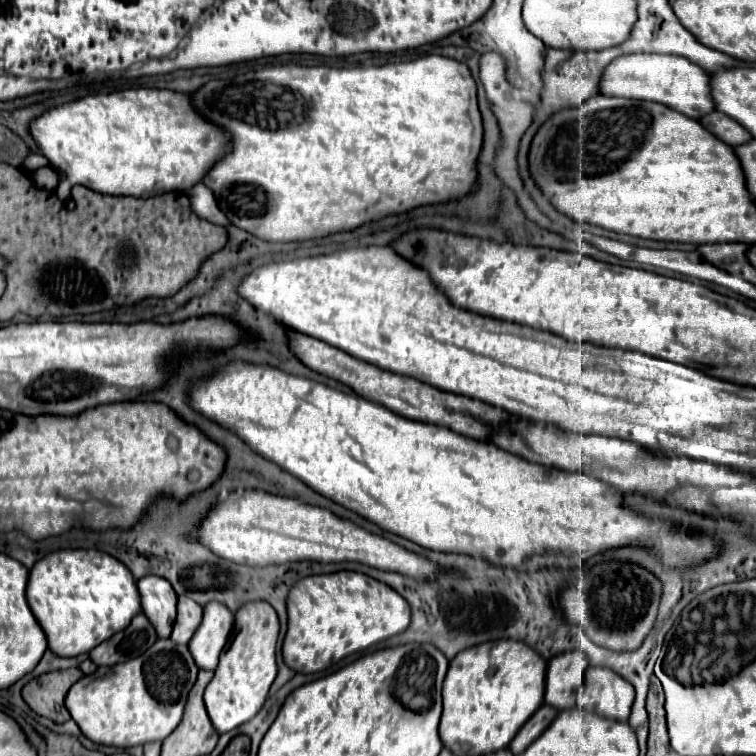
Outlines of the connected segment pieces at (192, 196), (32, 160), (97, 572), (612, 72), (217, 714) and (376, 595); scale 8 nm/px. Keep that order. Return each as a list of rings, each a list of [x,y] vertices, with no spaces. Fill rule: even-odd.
[[[197,183],[193,185],[189,191],[187,191],[187,197],[189,197],[189,203],[193,205],[193,213],[197,213],[199,217],[211,221],[211,223],[217,223],[217,225],[229,225],[227,217],[221,213],[221,209],[217,207],[217,201],[215,201],[215,195],[211,193],[211,189],[207,189],[203,183]]]
[[[29,153],[29,155],[25,157],[23,165],[25,165],[27,171],[35,171],[35,169],[39,169],[39,167],[45,165],[45,157],[39,155],[39,153]]]
[[[63,549],[39,559],[29,575],[27,603],[47,635],[49,649],[59,657],[77,657],[81,653],[89,653],[117,631],[123,631],[131,623],[133,615],[141,611],[141,599],[131,571],[115,557],[97,549]]]
[[[631,53],[613,59],[609,67],[603,69],[599,79],[599,91],[613,97],[629,97],[639,101],[663,103],[687,117],[699,119],[707,115],[713,107],[709,91],[709,73],[691,63],[685,57],[677,55],[657,55],[657,53]]]
[[[245,603],[245,607],[235,613],[233,639],[221,653],[215,677],[205,689],[207,713],[219,733],[227,733],[251,721],[263,709],[269,687],[277,675],[275,645],[279,629],[279,617],[269,603]]]
[[[337,571],[329,575],[313,575],[297,581],[287,599],[287,613],[289,613],[289,629],[283,641],[283,659],[287,667],[297,673],[317,673],[327,669],[331,663],[355,653],[365,651],[375,643],[381,643],[393,635],[403,633],[411,625],[411,607],[397,591],[389,585],[375,581],[363,573],[355,571]]]

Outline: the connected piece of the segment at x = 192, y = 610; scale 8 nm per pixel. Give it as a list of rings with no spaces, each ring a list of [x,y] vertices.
[[[185,595],[178,596],[177,616],[173,633],[171,633],[171,641],[187,645],[191,637],[195,635],[195,631],[199,629],[201,619],[203,619],[203,607],[199,603],[193,603],[193,599]]]

